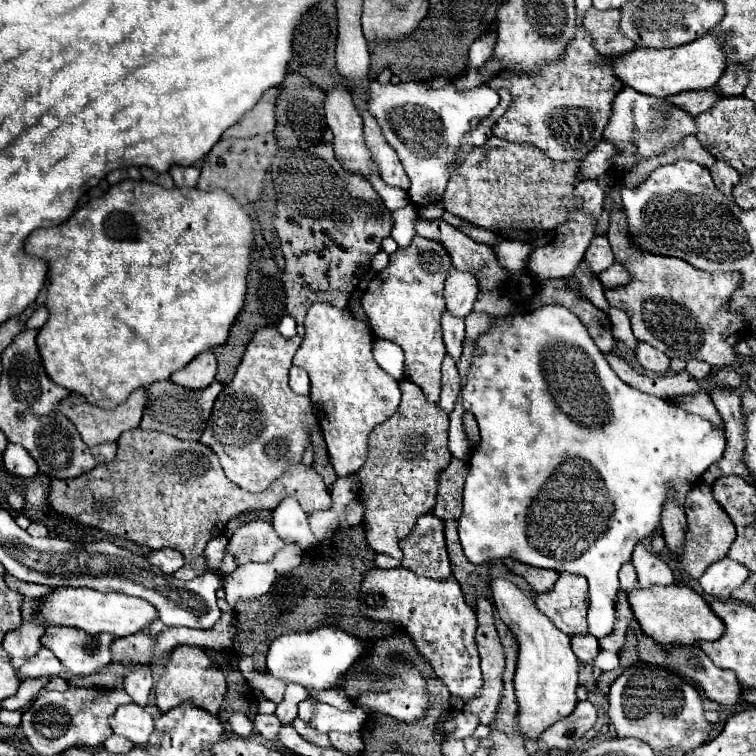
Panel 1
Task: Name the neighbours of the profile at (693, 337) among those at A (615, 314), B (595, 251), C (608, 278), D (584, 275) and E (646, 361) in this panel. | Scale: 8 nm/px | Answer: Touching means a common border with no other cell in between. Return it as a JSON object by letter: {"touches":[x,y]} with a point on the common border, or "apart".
{"A":{"touches":[629,320]},"B":{"touches":[610,247]},"C":{"touches":[628,271]},"D":{"touches":[606,298]},"E":{"touches":[656,348]}}

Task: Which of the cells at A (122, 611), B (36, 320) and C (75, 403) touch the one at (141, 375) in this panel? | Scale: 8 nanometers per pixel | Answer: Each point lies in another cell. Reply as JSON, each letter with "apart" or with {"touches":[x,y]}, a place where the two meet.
{"A":"apart","B":{"touches":[47,317]},"C":{"touches":[106,408]}}

